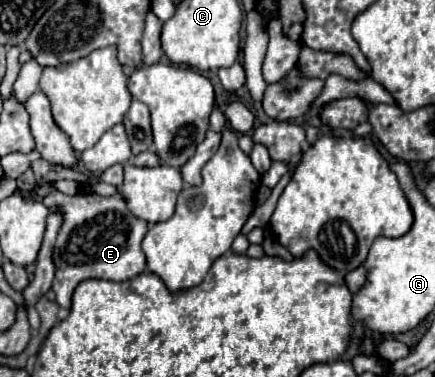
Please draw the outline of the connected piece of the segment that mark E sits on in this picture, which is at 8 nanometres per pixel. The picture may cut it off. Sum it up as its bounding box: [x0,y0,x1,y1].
[43,188,147,308]

